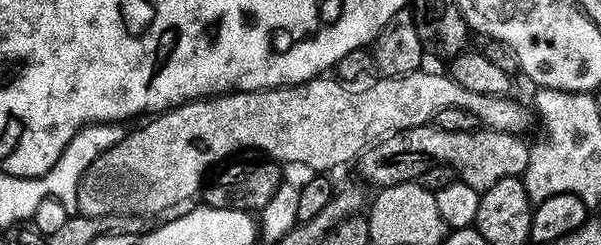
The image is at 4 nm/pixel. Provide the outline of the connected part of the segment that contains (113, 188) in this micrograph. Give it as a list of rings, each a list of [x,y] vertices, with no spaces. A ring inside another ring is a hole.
[[[430,70],[415,71],[412,75],[405,77],[397,77],[396,79],[384,79],[382,77],[375,80],[375,84],[367,91],[352,91],[343,86],[342,83],[331,77],[320,77],[311,80],[310,83],[301,83],[297,87],[284,87],[274,91],[249,91],[246,93],[232,93],[222,97],[212,97],[194,103],[186,103],[184,107],[176,107],[173,111],[160,114],[158,117],[152,118],[144,125],[140,131],[135,131],[132,135],[124,134],[119,142],[112,145],[107,152],[97,157],[97,161],[93,161],[93,165],[89,165],[89,169],[83,175],[83,180],[79,183],[79,210],[78,214],[85,217],[109,217],[110,215],[141,215],[144,217],[152,217],[151,215],[163,215],[170,207],[179,207],[182,203],[187,203],[191,198],[200,194],[205,176],[216,165],[222,164],[224,161],[230,160],[238,151],[247,151],[252,147],[255,151],[264,151],[264,156],[270,157],[272,160],[278,161],[280,164],[288,165],[287,163],[300,163],[303,167],[308,167],[311,173],[331,173],[334,167],[343,167],[346,163],[354,164],[356,160],[362,156],[363,152],[368,147],[376,144],[381,139],[386,139],[389,135],[399,135],[403,131],[409,129],[417,129],[418,127],[426,127],[435,118],[435,114],[441,110],[453,109],[460,107],[462,110],[469,110],[477,117],[480,124],[484,128],[492,131],[500,131],[501,133],[509,133],[510,135],[526,136],[526,131],[531,127],[531,115],[533,111],[530,106],[522,107],[515,100],[515,97],[504,97],[501,95],[482,95],[481,93],[469,93],[469,89],[461,89],[461,85],[457,85],[457,81],[453,81],[446,74],[430,75]]]

